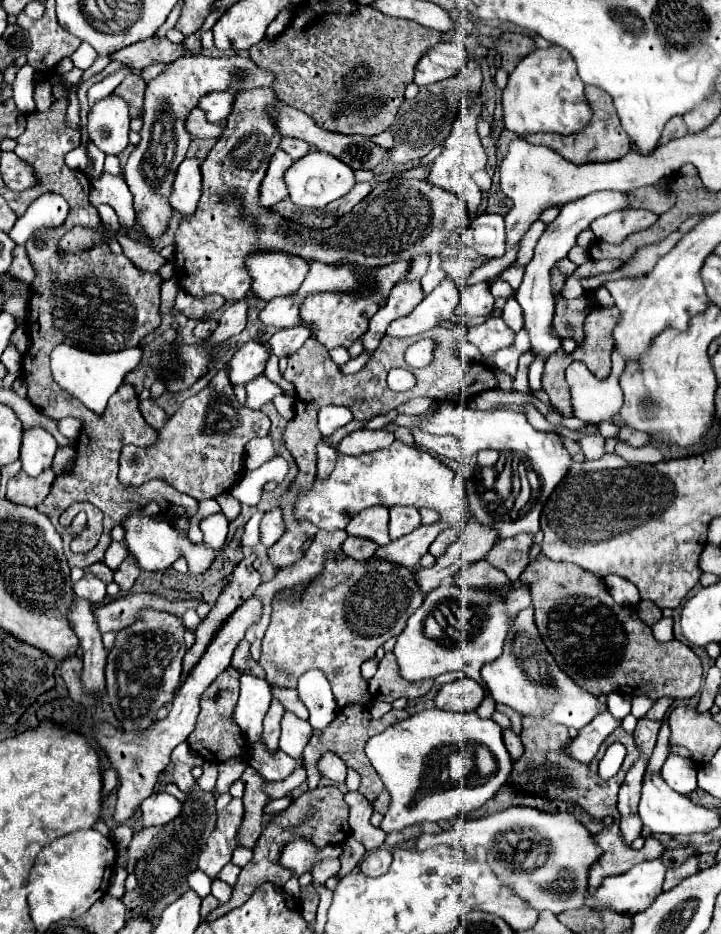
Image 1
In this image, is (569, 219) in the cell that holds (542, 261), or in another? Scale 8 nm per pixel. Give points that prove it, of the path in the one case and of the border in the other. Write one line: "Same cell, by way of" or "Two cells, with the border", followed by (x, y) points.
Same cell, by way of (558, 241)

